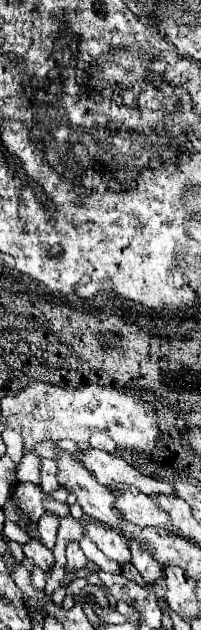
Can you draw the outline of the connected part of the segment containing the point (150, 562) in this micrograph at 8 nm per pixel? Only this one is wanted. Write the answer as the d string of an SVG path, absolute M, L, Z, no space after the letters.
M130 541L128 545L130 545L130 551L132 551L132 565L140 571L142 579L146 583L154 583L156 579L160 579L162 565L138 541Z

